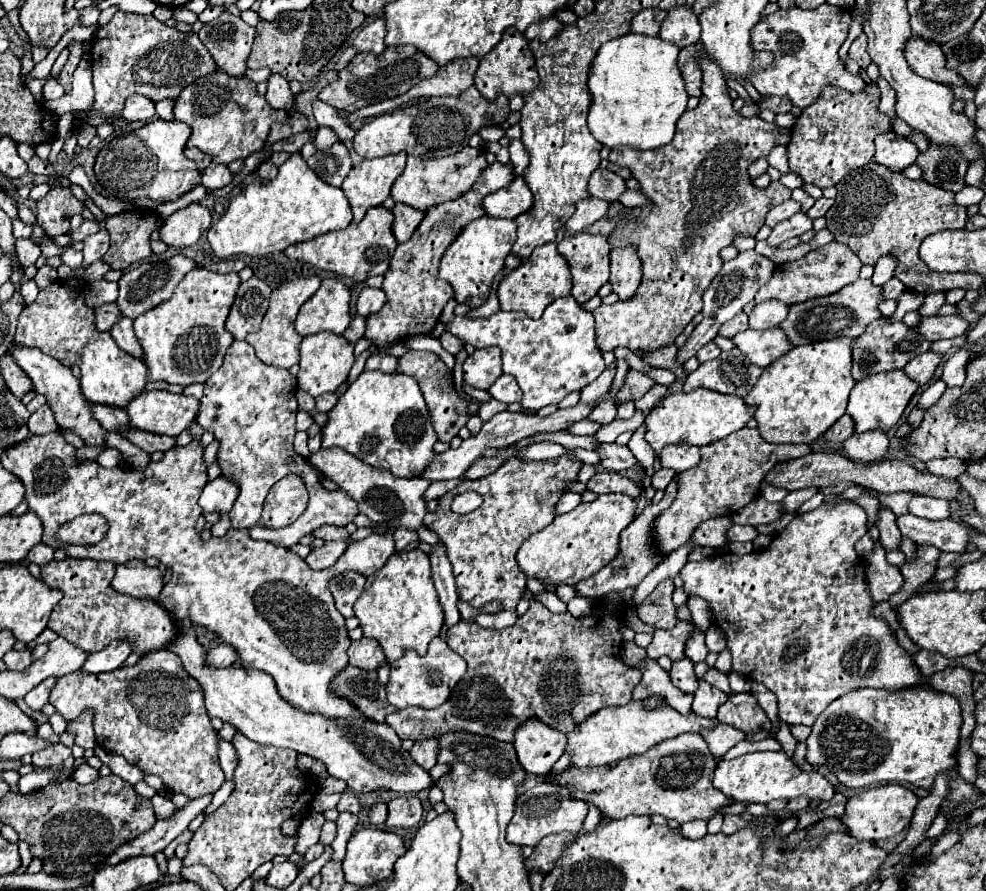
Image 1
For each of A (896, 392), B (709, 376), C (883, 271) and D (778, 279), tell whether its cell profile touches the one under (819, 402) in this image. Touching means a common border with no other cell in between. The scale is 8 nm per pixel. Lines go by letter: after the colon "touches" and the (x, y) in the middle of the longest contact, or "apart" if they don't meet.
A: touches (848, 397)
B: touches (755, 382)
C: apart
D: apart

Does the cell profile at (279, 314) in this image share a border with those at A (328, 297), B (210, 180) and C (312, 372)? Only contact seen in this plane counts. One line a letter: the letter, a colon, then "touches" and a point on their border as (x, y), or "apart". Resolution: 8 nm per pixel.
A: touches (300, 308)
B: apart
C: touches (299, 350)

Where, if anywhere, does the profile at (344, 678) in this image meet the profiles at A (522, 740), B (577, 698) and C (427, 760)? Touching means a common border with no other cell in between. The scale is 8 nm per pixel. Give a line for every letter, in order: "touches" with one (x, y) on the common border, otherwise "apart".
A: apart
B: touches (388, 714)
C: apart

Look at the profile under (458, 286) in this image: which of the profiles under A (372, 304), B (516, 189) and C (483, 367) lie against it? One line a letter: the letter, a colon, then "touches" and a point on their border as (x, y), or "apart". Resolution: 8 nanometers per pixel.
A: apart
B: touches (499, 217)
C: apart

